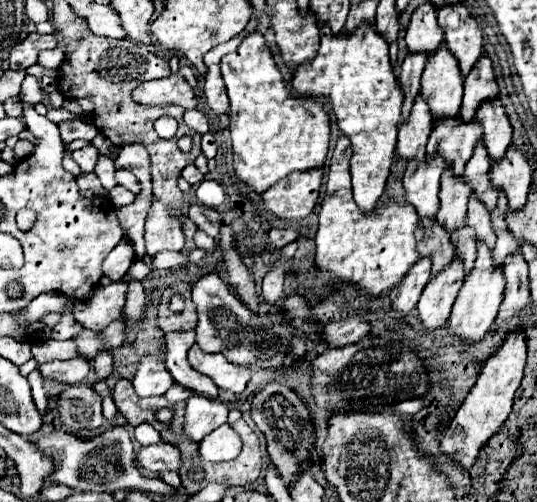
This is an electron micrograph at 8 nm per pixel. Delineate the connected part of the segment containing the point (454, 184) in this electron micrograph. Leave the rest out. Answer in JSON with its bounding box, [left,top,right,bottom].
[436,169,470,235]

